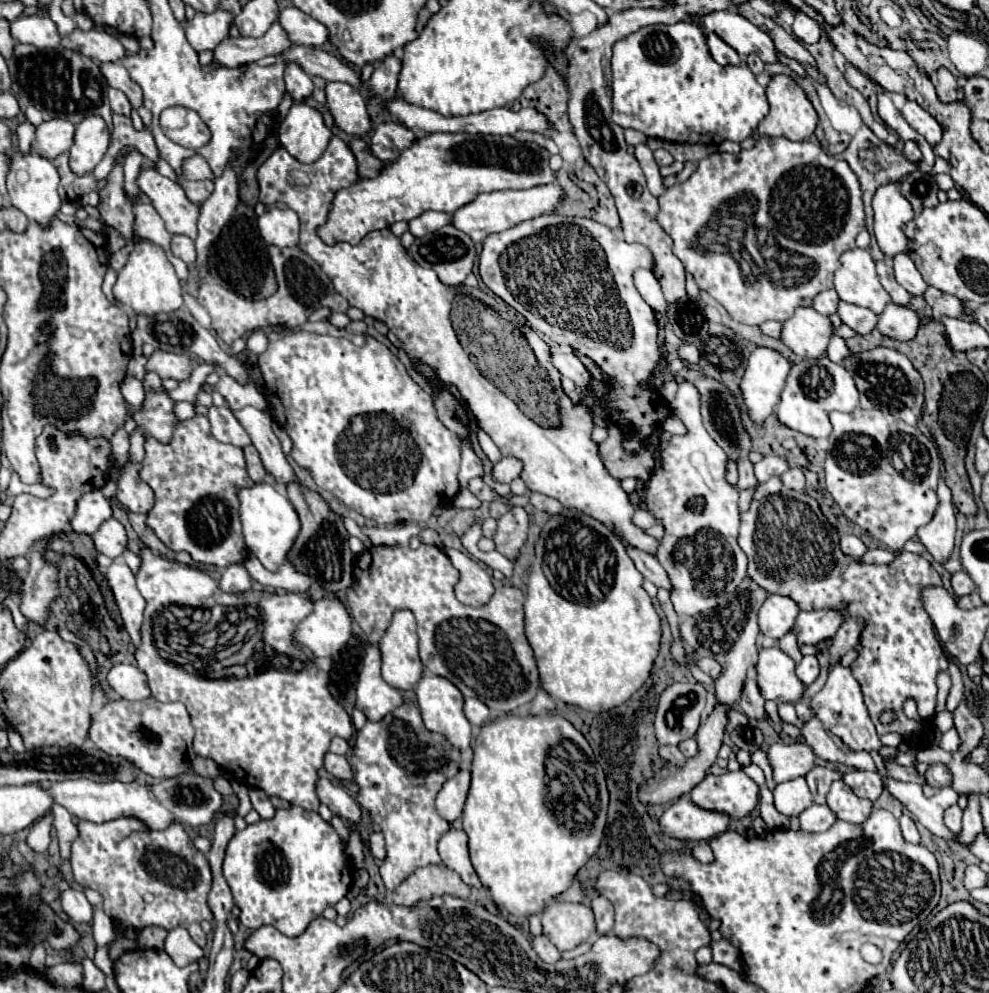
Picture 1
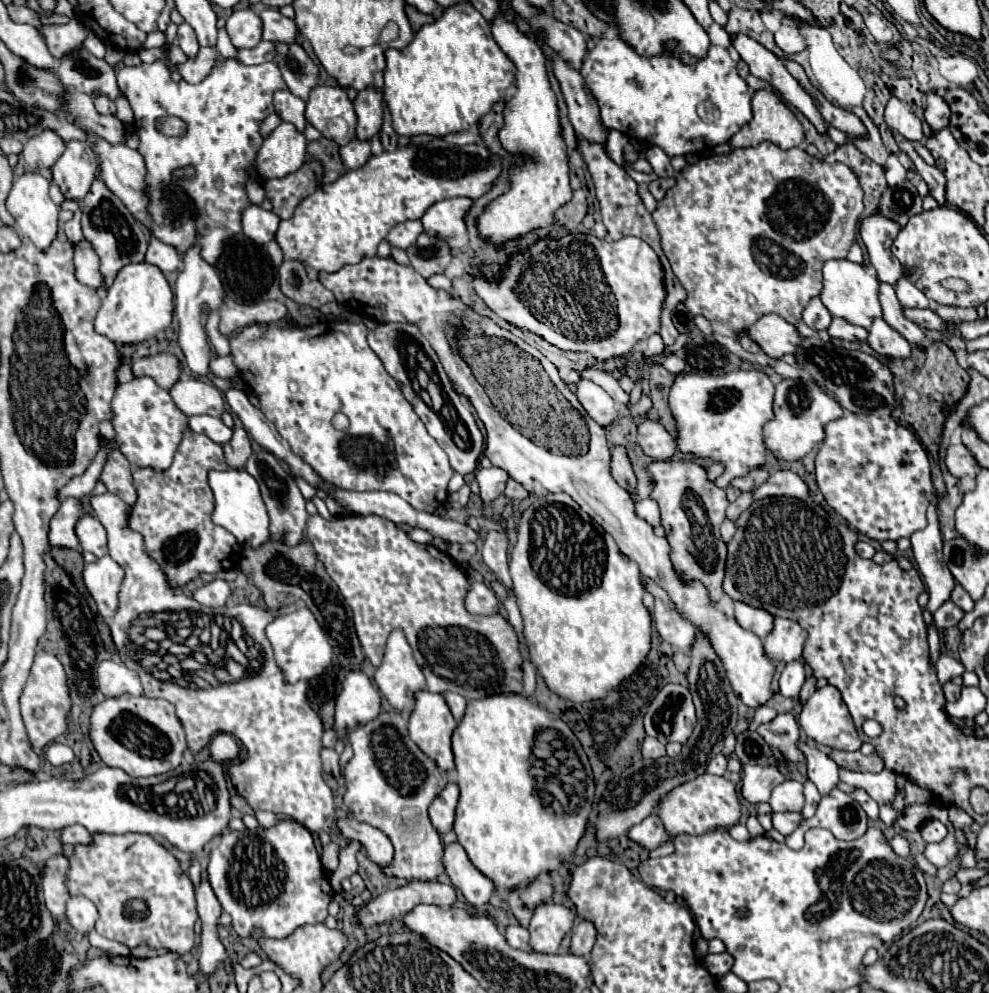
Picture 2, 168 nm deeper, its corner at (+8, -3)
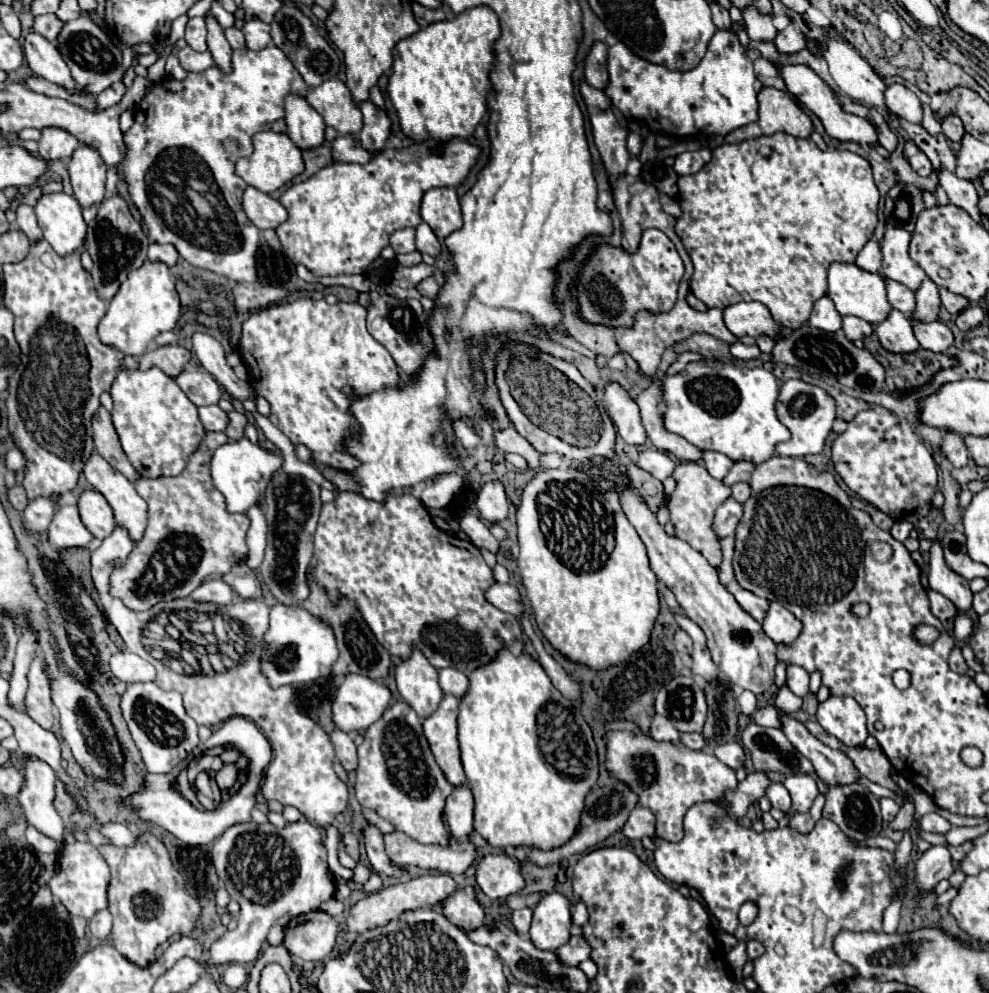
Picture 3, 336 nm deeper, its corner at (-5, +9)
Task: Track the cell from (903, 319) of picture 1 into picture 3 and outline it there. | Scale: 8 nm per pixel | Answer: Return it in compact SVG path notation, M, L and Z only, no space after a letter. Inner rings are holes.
M892 310L892 314L882 324L878 324L876 334L882 348L894 354L916 352L920 346L918 340L914 338L910 320L902 312L896 312L896 310Z

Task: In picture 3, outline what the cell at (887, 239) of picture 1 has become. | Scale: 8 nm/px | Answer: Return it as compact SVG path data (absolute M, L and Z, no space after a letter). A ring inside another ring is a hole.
M904 228L886 230L882 242L884 260L880 274L896 282L902 282L906 288L916 292L916 288L920 288L922 280L926 278L926 272L908 256L908 244L910 244L910 234Z

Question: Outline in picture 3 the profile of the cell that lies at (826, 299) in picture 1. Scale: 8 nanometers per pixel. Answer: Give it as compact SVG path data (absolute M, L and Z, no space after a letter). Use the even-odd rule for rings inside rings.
M824 296L814 304L808 324L814 328L820 328L824 332L836 332L842 328L842 316L836 312L832 300L828 296Z

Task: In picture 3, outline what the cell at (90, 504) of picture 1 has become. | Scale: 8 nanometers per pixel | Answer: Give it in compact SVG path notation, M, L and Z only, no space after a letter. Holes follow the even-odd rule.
M64 504L58 508L52 524L48 526L48 542L56 550L84 548L92 540L92 534L80 520L76 504Z

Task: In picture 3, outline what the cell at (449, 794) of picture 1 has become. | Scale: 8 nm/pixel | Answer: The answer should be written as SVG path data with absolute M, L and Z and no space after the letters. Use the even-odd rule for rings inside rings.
M468 784L458 786L448 798L444 808L444 818L448 824L448 830L458 840L470 840L474 834L474 798L468 788Z

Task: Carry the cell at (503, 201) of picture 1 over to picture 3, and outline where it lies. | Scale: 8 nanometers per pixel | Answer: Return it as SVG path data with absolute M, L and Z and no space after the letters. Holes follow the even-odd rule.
M432 188L422 198L422 220L432 228L438 240L462 226L462 212L454 188Z

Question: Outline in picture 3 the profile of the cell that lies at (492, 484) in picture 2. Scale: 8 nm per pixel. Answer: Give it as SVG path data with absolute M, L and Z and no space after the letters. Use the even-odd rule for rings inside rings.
M498 480L486 482L478 494L476 508L480 516L488 522L502 522L508 516L508 502L504 494L504 486Z

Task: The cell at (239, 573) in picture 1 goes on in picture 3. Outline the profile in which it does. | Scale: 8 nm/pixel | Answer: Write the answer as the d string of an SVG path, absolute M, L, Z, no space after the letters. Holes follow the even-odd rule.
M214 578L214 580L208 580L208 582L200 584L190 594L190 600L212 602L212 604L218 604L218 606L228 606L232 602L232 590L222 578Z

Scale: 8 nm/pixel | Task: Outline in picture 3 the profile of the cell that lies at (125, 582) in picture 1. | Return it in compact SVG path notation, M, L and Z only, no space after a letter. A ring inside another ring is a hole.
M116 526L116 530L102 540L100 548L92 552L92 580L98 592L108 592L110 572L126 562L132 548L134 540L128 536L128 530Z

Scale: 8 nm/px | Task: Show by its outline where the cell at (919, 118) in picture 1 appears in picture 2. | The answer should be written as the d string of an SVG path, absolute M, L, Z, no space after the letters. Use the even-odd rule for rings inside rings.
M891 98L885 108L885 122L891 130L899 132L909 142L923 142L923 126L921 120L913 114L909 104L901 102L899 98Z

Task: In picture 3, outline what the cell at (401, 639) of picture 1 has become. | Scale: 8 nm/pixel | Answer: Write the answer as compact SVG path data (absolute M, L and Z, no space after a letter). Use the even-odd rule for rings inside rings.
M414 648L412 656L396 666L396 684L400 696L414 708L420 720L428 718L444 698L438 684L438 670L426 656Z

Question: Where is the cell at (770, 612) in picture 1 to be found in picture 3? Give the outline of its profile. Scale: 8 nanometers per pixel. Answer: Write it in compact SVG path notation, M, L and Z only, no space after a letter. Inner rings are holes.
M736 586L736 590L732 592L732 596L736 598L736 602L738 602L754 620L758 620L758 622L764 620L766 612L768 612L768 600L764 600L764 598L756 596L756 594L740 588L740 586Z

